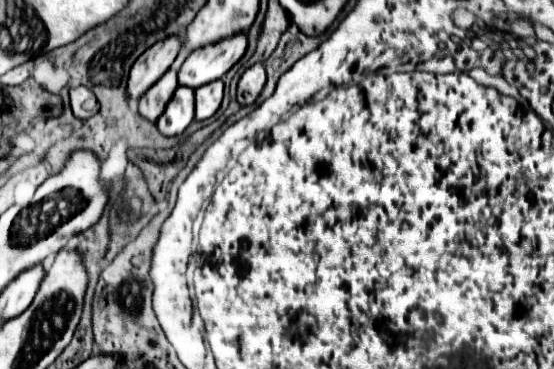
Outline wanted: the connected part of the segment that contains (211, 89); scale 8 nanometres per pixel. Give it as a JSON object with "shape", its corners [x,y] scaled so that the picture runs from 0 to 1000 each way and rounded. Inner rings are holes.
{"shape":[[[383,220],[375,230],[357,236],[354,241],[354,328],[368,328],[383,317],[401,279],[401,257],[404,257],[401,220]]]}

